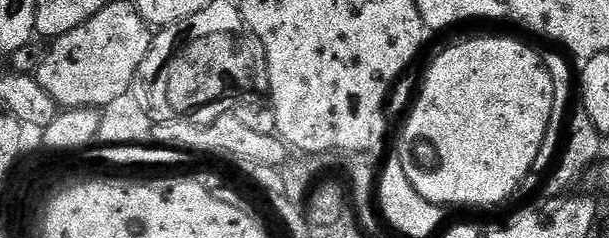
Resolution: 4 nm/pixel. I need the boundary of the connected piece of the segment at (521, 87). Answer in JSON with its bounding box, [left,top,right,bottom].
[401,38,554,208]

